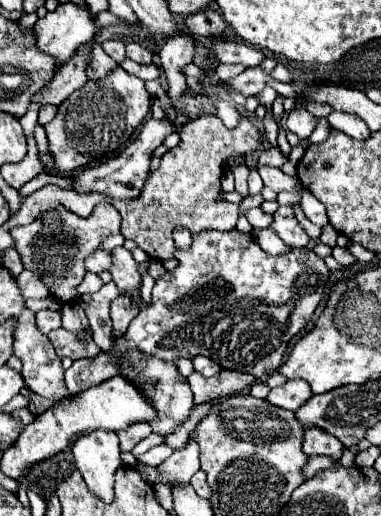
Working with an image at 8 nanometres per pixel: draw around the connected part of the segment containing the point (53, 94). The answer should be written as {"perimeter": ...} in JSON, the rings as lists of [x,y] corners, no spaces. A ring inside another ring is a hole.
{"perimeter":[[[94,41],[78,47],[78,53],[58,69],[58,73],[54,75],[54,79],[50,79],[50,83],[46,83],[46,87],[42,91],[38,91],[38,95],[34,95],[32,103],[38,105],[38,109],[46,107],[46,105],[58,105],[62,103],[68,95],[72,95],[76,89],[80,89],[86,83],[86,63],[88,63],[88,55],[86,51],[90,51],[88,47]]]}

